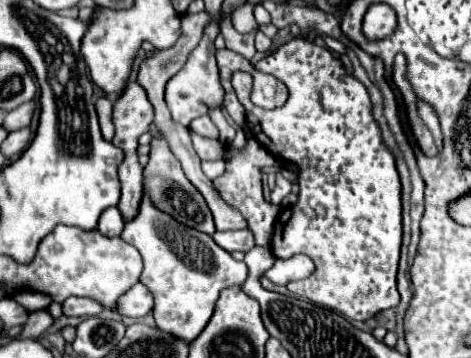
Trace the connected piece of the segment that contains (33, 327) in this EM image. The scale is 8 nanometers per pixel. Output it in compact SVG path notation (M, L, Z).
M37 310L37 312L31 312L29 318L27 318L27 330L23 330L19 334L19 340L23 338L33 338L33 336L41 336L49 326L51 326L53 318L49 316L47 310Z

